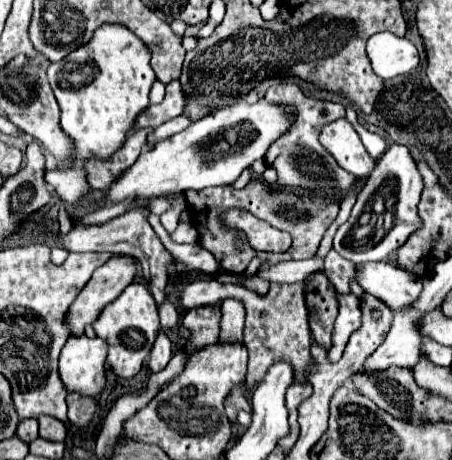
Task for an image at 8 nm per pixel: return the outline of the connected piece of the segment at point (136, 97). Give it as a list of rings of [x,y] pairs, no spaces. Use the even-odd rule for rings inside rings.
[[[102,26],[96,30],[94,38],[68,54],[68,58],[48,66],[48,80],[54,90],[54,96],[60,104],[60,126],[70,138],[76,158],[58,164],[54,170],[46,170],[44,180],[58,192],[60,200],[70,206],[80,206],[92,200],[92,188],[82,180],[84,164],[92,158],[108,160],[132,132],[136,118],[144,108],[148,108],[148,94],[156,80],[156,74],[150,66],[150,54],[144,48],[144,42],[136,38],[124,26]],[[66,62],[66,64],[64,64]],[[88,62],[94,66],[94,74],[84,82],[74,82],[72,66]],[[70,184],[70,186],[66,186]]]

